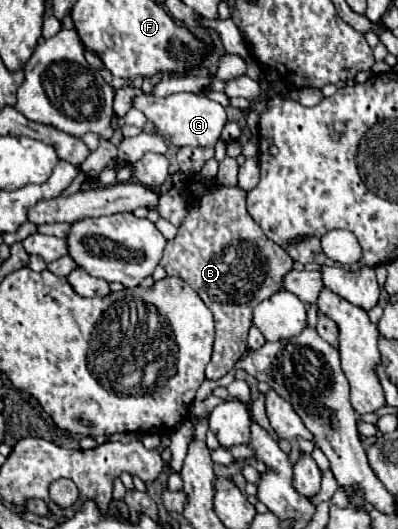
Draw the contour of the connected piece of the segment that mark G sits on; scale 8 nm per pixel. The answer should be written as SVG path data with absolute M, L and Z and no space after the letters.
M138 94L132 98L132 106L142 110L148 120L156 124L162 138L178 148L182 146L216 146L222 128L226 124L226 110L222 104L208 100L202 94L170 94L166 98L156 98L152 94Z

